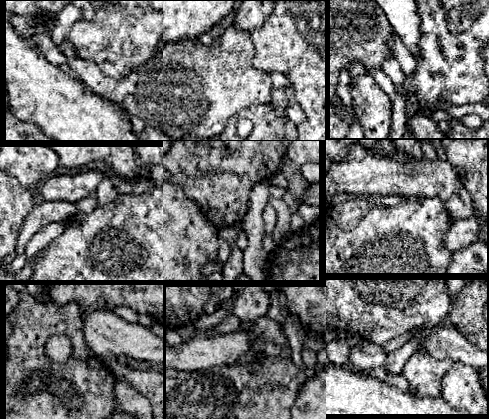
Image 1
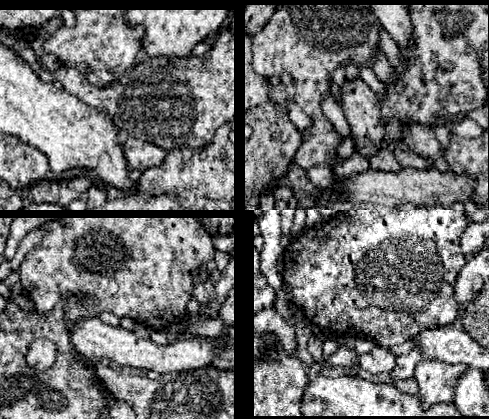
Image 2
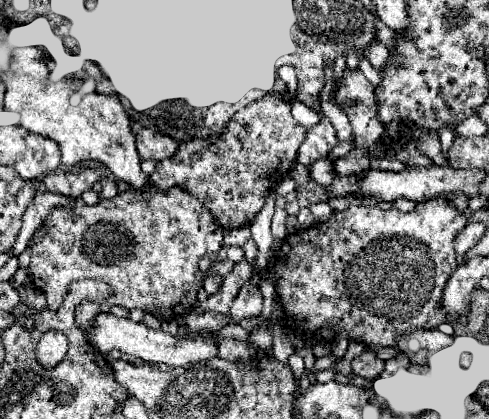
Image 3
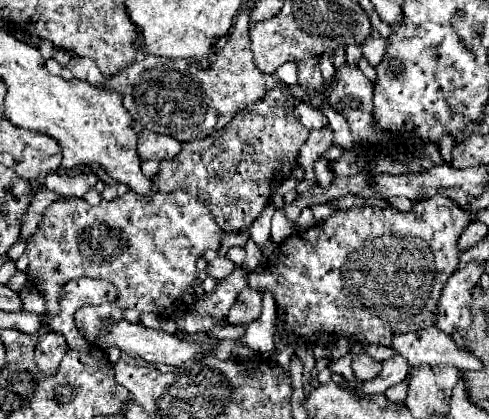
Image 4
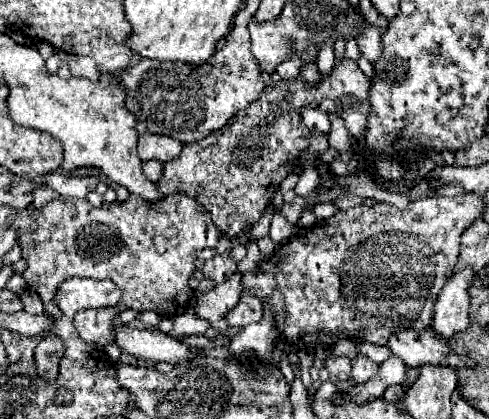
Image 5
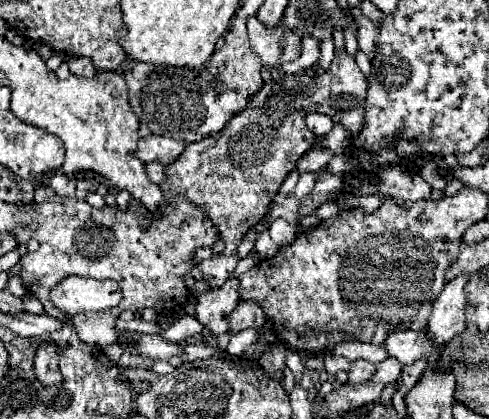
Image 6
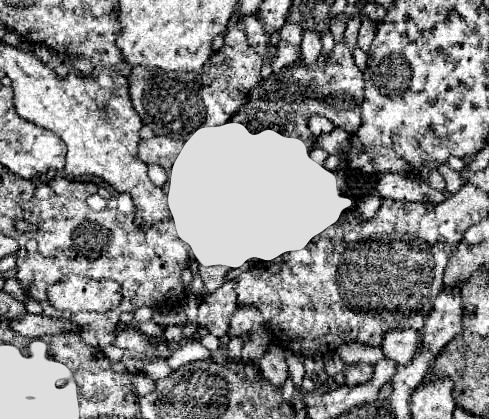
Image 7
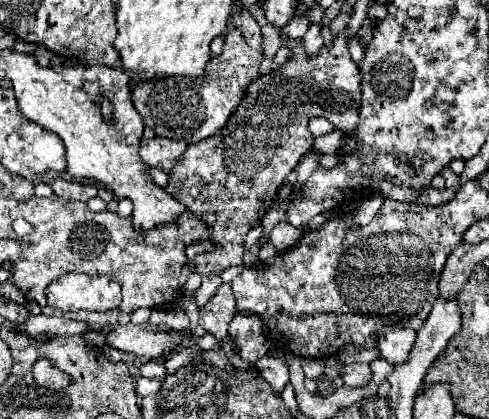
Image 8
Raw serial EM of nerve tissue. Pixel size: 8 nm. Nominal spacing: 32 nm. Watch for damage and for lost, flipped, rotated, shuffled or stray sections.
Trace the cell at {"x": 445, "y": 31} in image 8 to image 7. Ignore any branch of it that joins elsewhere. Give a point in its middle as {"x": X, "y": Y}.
{"x": 429, "y": 95}

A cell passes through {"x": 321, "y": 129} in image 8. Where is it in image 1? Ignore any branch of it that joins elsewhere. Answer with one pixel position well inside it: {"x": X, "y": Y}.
{"x": 294, "y": 113}

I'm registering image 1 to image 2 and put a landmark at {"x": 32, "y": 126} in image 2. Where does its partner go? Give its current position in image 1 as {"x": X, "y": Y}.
{"x": 49, "y": 116}

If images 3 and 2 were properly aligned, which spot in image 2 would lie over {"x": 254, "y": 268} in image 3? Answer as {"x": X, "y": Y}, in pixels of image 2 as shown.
{"x": 263, "y": 265}

